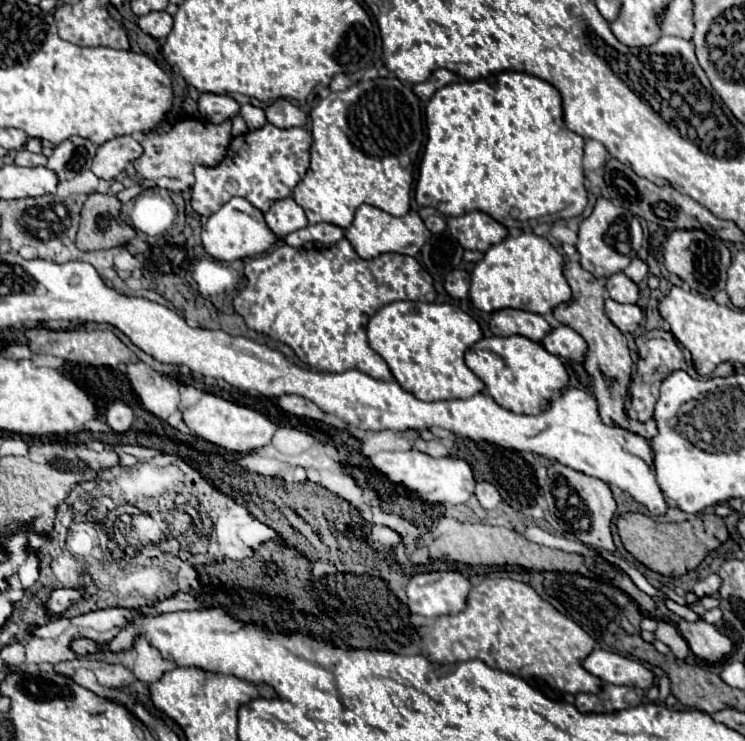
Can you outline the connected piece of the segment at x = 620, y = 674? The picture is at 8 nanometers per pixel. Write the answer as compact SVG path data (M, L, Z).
M594 649L584 661L582 667L602 679L604 683L612 685L628 685L628 687L640 687L648 689L654 683L652 671L648 671L642 663L622 657L612 651Z

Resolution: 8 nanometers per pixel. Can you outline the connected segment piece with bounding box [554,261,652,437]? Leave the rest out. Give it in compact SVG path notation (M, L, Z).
M572 261L564 263L564 277L572 289L572 297L570 297L570 301L560 303L554 309L554 319L558 323L574 329L588 343L588 355L584 359L584 369L594 379L592 393L598 401L598 413L600 413L602 421L606 425L624 427L624 429L630 429L632 433L646 437L652 429L646 429L642 423L632 421L624 411L624 395L626 395L626 389L630 385L632 359L630 359L630 351L626 345L626 337L620 333L620 329L604 313L604 293L606 291L604 291L602 281L596 279L594 275L590 275L588 271L584 271L580 267L580 263L572 263Z

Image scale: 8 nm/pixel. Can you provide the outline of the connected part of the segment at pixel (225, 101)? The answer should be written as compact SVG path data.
M202 93L198 99L198 107L200 107L202 117L210 123L222 123L240 113L240 105L228 95Z

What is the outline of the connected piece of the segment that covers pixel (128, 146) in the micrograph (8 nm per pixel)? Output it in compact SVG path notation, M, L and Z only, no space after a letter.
M122 135L118 139L110 139L110 143L98 147L98 153L92 163L92 173L100 179L112 181L120 173L124 173L124 169L130 163L134 163L140 155L142 155L142 145L134 137Z

